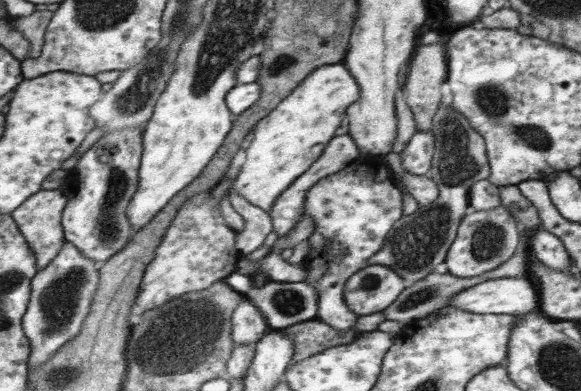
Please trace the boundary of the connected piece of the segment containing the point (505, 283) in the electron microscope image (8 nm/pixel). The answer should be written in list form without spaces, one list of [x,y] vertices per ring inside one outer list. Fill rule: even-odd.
[[[505,277],[485,280],[483,283],[464,289],[450,299],[446,306],[474,314],[505,314],[510,316],[525,315],[539,311],[539,293],[528,277]]]

